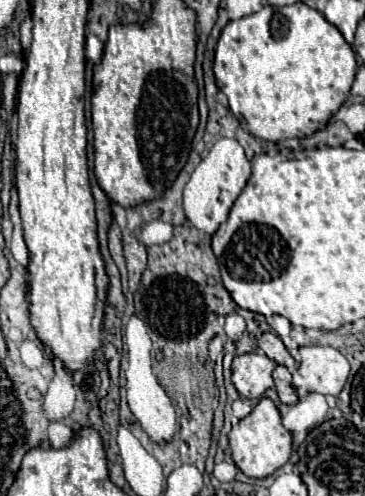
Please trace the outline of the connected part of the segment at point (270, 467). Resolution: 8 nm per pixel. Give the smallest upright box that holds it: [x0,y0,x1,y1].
[228,397,292,477]

